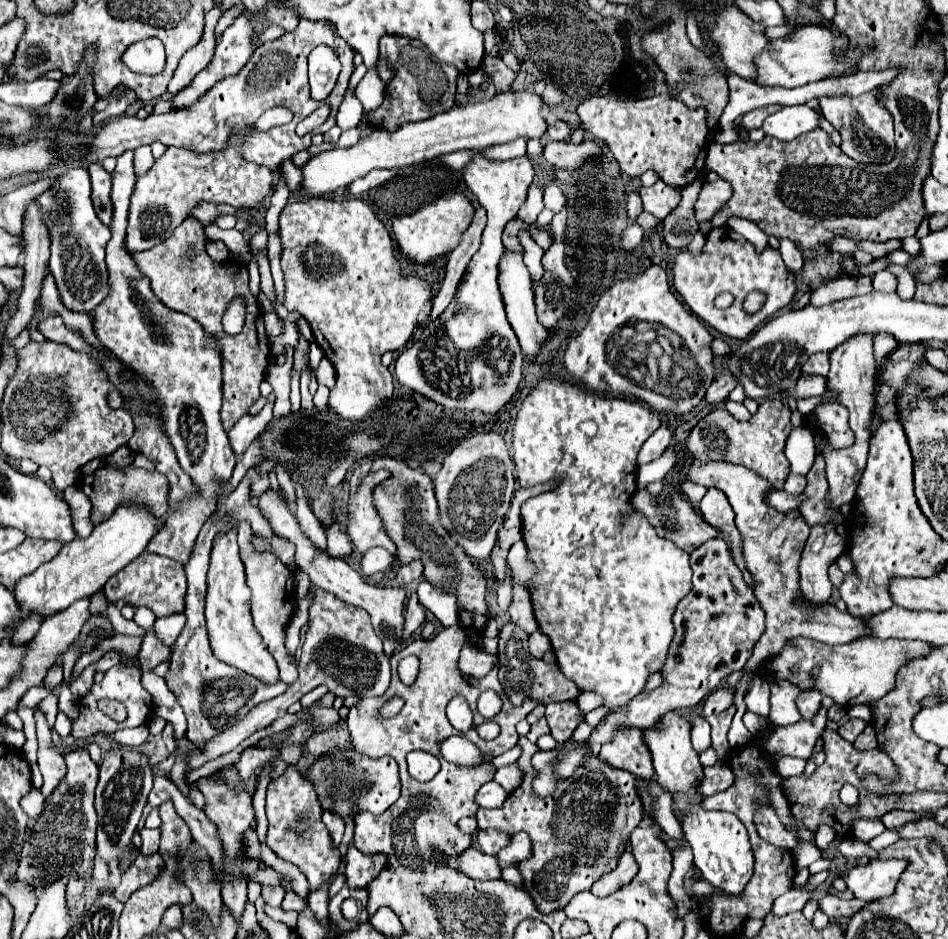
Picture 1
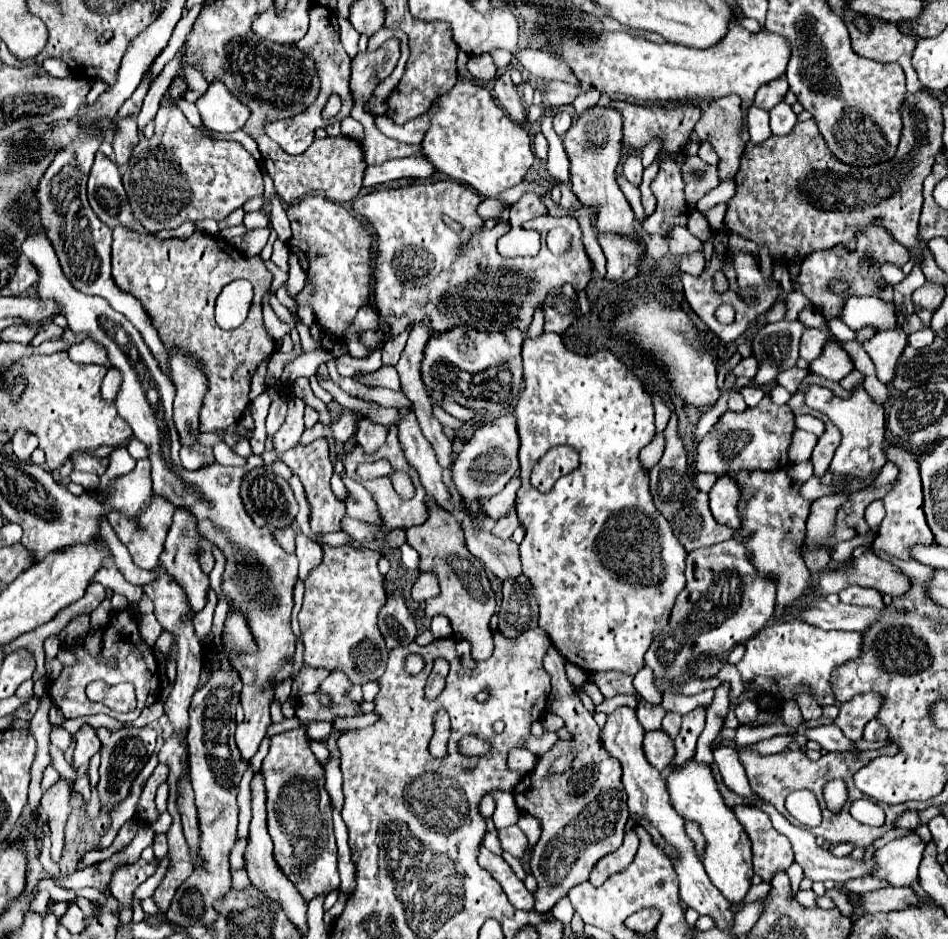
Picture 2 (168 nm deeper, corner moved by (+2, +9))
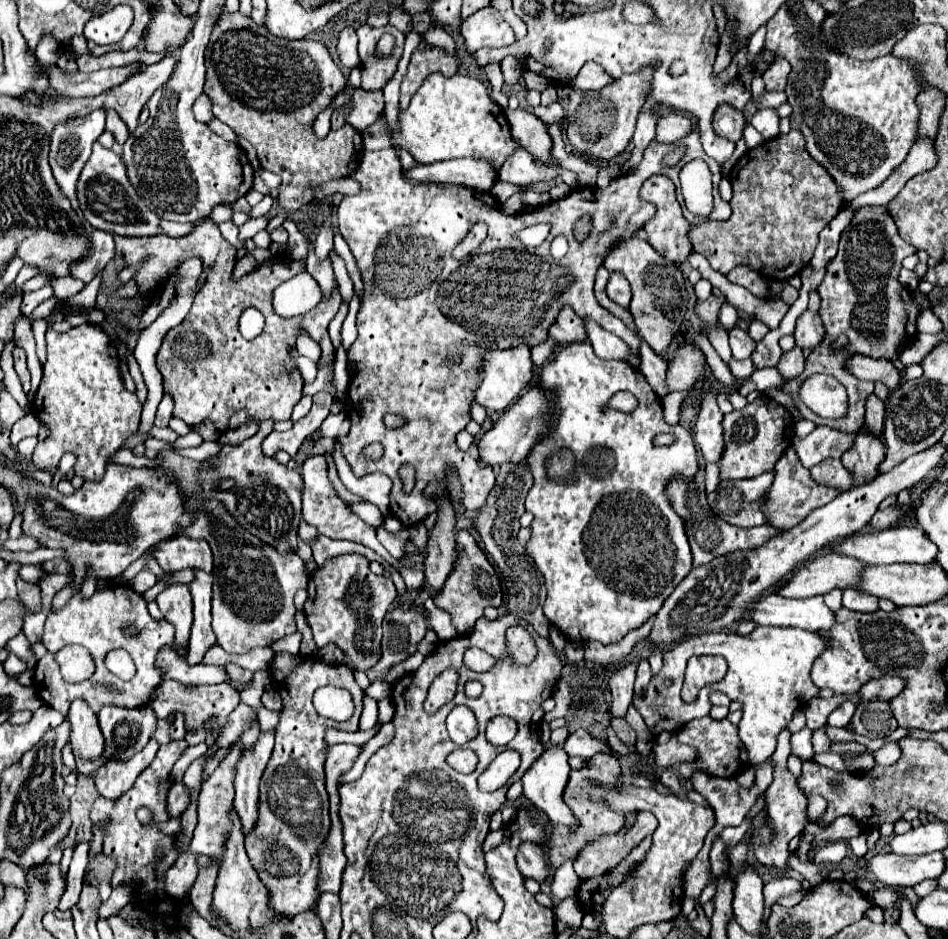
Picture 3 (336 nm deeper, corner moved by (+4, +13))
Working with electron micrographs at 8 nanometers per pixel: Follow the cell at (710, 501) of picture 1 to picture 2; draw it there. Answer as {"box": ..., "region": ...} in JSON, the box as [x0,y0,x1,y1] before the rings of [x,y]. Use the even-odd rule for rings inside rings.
{"box":[710,477,741,529],"region":[[[718,477],[710,489],[710,511],[716,521],[730,528],[738,529],[741,519],[737,512],[740,487],[730,477]]]}

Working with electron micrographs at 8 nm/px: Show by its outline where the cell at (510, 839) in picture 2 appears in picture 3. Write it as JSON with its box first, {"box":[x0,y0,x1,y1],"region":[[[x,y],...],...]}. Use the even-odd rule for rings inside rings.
{"box":[518,843,552,883],"region":[[[522,843],[518,849],[518,869],[524,877],[544,883],[552,875],[552,865],[542,847],[534,843]]]}

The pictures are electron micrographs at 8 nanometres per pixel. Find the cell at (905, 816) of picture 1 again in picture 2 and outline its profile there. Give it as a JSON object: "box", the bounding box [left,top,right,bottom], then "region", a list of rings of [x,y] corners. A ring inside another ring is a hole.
{"box":[895,810,920,829],"region":[[[915,810],[903,813],[895,822],[895,828],[902,829],[916,829],[920,825],[920,813]]]}

